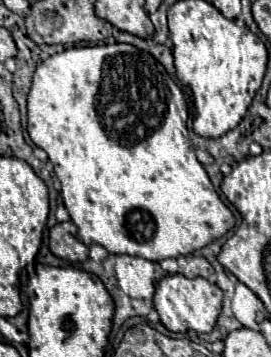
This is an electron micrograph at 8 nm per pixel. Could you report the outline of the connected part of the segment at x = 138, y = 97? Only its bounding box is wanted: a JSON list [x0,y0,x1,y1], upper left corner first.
[27,43,235,263]

